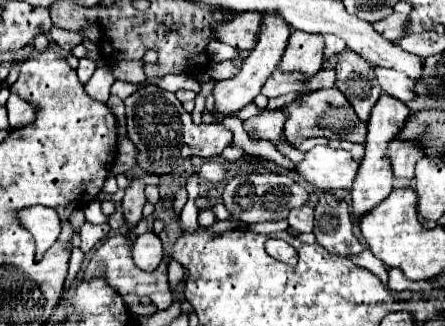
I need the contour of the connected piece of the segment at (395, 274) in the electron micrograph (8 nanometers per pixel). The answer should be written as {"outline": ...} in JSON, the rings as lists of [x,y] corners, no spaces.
{"outline":[[[390,269],[390,281],[388,281],[388,287],[390,287],[392,291],[404,291],[404,289],[416,291],[416,283],[418,283],[418,281],[406,279],[404,273],[402,273],[400,269]]]}

